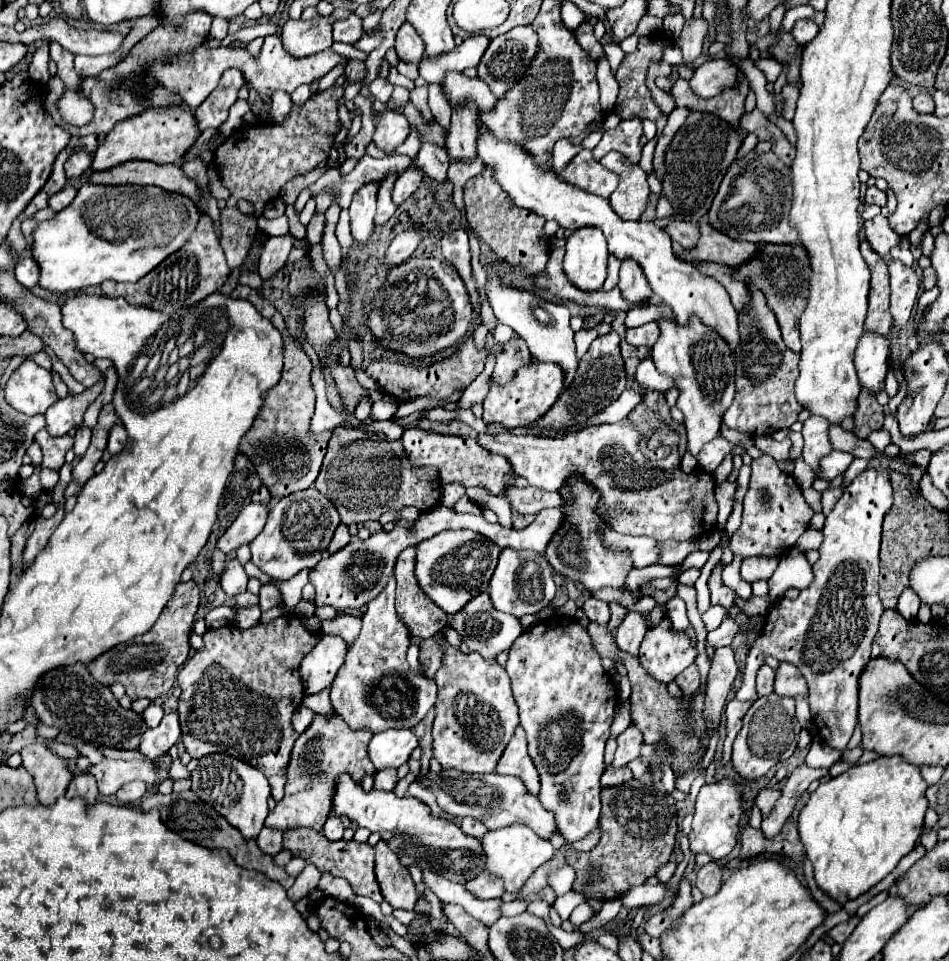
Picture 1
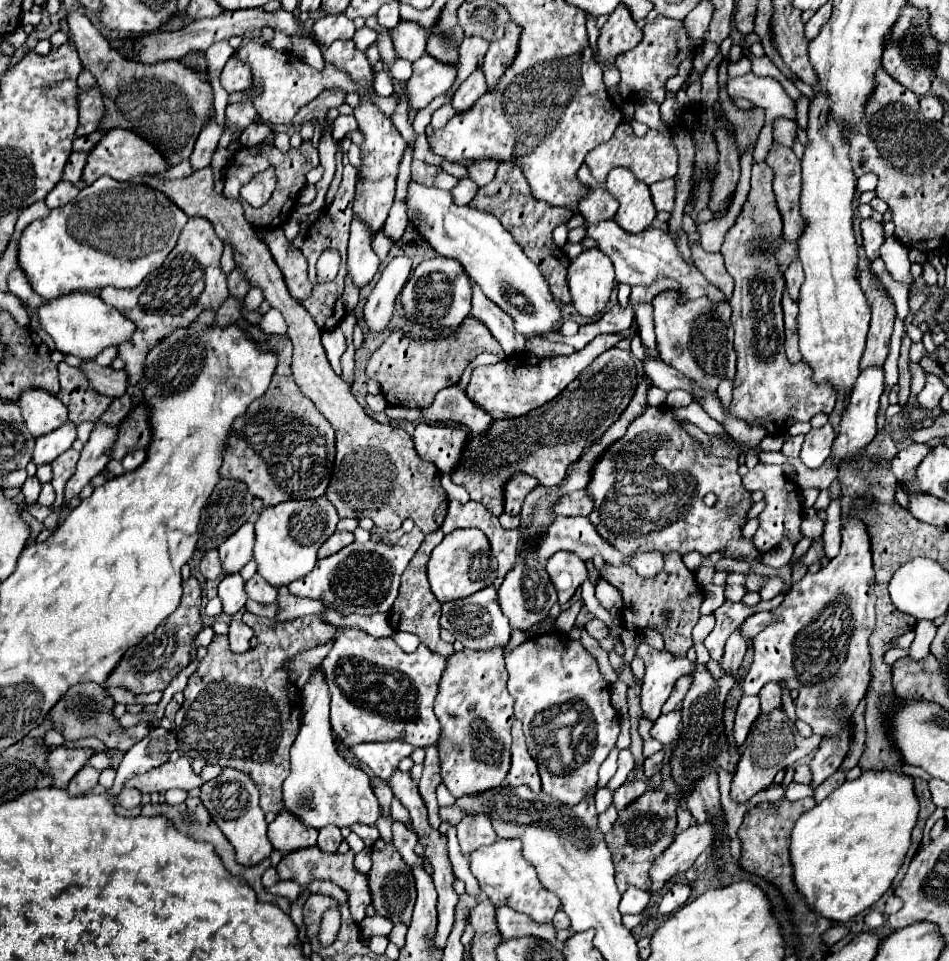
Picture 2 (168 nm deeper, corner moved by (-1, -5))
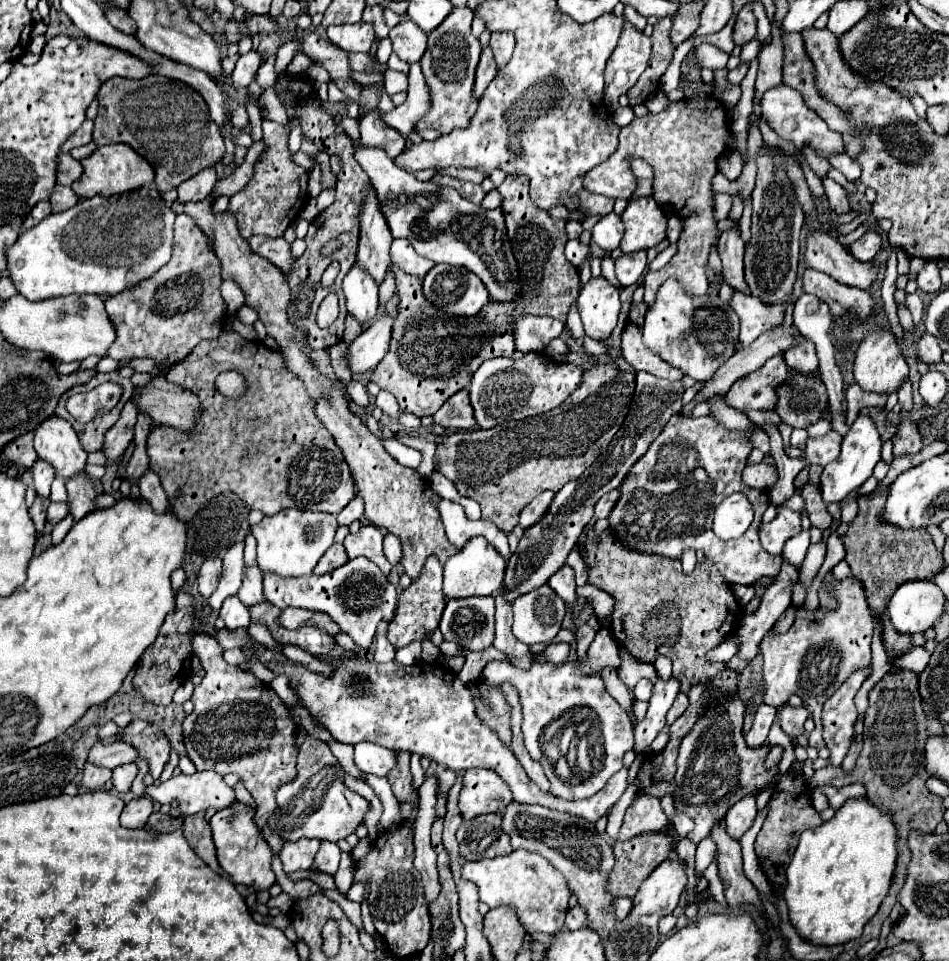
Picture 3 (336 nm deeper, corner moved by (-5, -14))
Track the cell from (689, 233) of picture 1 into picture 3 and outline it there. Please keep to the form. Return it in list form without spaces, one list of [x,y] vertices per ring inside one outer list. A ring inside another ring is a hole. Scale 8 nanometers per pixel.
[[[733,293],[731,301],[733,311],[741,319],[741,343],[743,347],[749,347],[761,333],[771,331],[783,323],[783,305],[769,305],[753,295],[745,297],[743,293]]]

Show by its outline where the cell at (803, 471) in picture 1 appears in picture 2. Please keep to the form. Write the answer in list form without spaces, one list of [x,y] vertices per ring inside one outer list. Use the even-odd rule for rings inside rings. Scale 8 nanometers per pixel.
[[[791,436],[791,438],[783,444],[781,454],[783,454],[783,456],[787,456],[787,458],[799,458],[801,444],[803,444],[803,436]]]

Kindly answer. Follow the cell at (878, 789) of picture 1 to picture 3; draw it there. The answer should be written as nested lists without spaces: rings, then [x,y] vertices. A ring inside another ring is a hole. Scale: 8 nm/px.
[[[865,797],[849,799],[833,819],[825,821],[821,827],[807,829],[801,833],[799,845],[787,865],[787,885],[783,899],[789,909],[789,921],[797,935],[813,945],[843,945],[857,939],[863,933],[865,923],[877,913],[883,897],[889,891],[893,869],[897,861],[897,829],[891,817],[877,807],[873,807]]]

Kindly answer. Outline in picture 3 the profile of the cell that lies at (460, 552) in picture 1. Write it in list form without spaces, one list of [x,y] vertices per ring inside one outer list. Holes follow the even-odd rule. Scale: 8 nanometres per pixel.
[[[473,537],[459,553],[455,553],[445,563],[445,581],[443,595],[447,599],[475,597],[475,595],[495,595],[503,583],[505,575],[505,559],[495,551],[483,537]]]

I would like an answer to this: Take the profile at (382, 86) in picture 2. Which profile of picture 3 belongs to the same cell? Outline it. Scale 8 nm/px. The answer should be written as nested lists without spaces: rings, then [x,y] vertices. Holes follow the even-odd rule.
[[[387,69],[385,71],[385,89],[387,89],[389,95],[407,91],[407,75],[403,75],[399,71],[393,71],[393,69]]]

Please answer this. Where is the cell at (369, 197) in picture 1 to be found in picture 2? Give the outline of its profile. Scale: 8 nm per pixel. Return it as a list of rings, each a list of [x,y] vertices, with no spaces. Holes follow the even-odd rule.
[[[353,218],[351,222],[351,238],[349,238],[349,260],[347,260],[347,272],[353,278],[353,284],[357,288],[363,288],[371,282],[379,268],[379,256],[373,250],[373,238],[367,226],[359,222],[359,218]]]

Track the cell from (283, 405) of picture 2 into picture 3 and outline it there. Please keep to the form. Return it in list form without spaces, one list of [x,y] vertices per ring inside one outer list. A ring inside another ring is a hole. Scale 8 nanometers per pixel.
[[[223,331],[219,339],[201,341],[185,361],[173,365],[167,379],[199,395],[203,411],[203,417],[191,433],[181,433],[179,429],[159,425],[151,429],[147,439],[151,469],[159,473],[163,489],[169,501],[173,501],[175,513],[179,515],[179,519],[183,519],[183,523],[191,521],[205,501],[225,491],[239,495],[239,499],[245,501],[251,509],[259,509],[265,515],[275,515],[281,509],[289,507],[335,515],[355,497],[355,479],[351,475],[351,469],[347,467],[331,433],[315,417],[315,399],[311,399],[303,383],[299,383],[299,379],[295,379],[295,375],[287,371],[287,365],[283,363],[283,355],[279,355],[279,351],[271,351],[265,345],[245,341],[239,333]],[[231,369],[245,375],[249,385],[247,393],[237,401],[223,397],[219,391],[215,391],[213,385],[219,373]],[[289,433],[305,435],[305,441],[283,441],[281,437],[289,437]]]

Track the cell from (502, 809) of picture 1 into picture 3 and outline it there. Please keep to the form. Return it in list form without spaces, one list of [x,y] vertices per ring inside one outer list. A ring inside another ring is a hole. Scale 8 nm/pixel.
[[[513,801],[505,811],[499,811],[503,815],[503,831],[507,831],[511,835],[511,845],[515,849],[527,849],[531,853],[539,853],[545,859],[551,861],[551,865],[561,871],[569,883],[571,893],[575,893],[579,897],[579,905],[583,905],[587,909],[587,925],[603,935],[609,935],[617,923],[617,919],[613,917],[613,907],[611,907],[611,895],[607,893],[607,875],[613,869],[613,849],[605,843],[605,839],[595,831],[595,825],[589,821],[583,821],[579,817],[573,815],[565,815],[559,811],[551,811],[547,807],[539,807],[539,805],[521,805],[517,801]]]

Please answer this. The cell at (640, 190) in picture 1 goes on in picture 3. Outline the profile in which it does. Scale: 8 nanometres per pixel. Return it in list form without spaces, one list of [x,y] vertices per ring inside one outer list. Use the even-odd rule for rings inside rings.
[[[651,197],[629,201],[621,219],[625,223],[625,237],[621,241],[623,253],[651,249],[667,235],[667,217]]]

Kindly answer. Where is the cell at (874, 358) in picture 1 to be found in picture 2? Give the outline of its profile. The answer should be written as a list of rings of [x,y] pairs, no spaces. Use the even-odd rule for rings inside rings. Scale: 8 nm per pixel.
[[[871,366],[867,370],[861,370],[857,382],[855,382],[855,388],[851,392],[851,400],[849,400],[849,406],[845,408],[843,412],[843,420],[841,420],[841,430],[839,430],[839,436],[835,438],[835,444],[833,444],[833,456],[837,462],[841,462],[843,458],[851,458],[855,456],[861,448],[865,448],[873,436],[877,434],[877,422],[875,422],[875,416],[877,416],[877,410],[879,410],[879,398],[881,394],[885,392],[885,374],[883,374],[883,368],[877,368],[877,366]]]

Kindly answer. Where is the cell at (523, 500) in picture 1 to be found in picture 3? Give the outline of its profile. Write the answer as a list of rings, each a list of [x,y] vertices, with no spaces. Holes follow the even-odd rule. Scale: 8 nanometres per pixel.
[[[613,489],[609,491],[607,495],[603,495],[597,505],[595,505],[595,519],[603,519],[603,517],[609,517],[611,509],[615,507],[615,503],[619,501],[619,489]]]

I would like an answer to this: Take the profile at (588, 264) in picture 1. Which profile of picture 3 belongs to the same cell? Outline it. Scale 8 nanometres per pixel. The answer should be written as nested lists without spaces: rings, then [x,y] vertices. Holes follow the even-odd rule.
[[[593,277],[579,295],[579,313],[585,335],[595,341],[605,341],[617,325],[619,309],[619,289],[609,285],[605,277]]]

